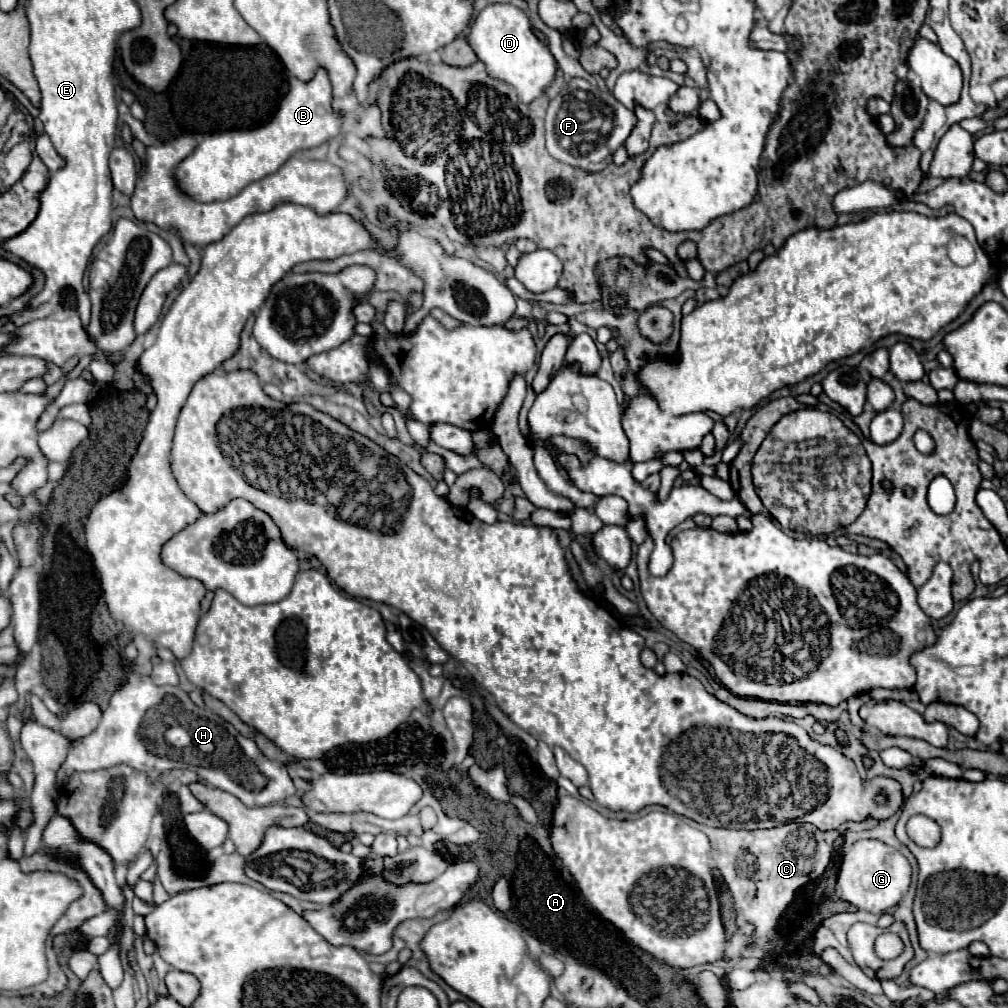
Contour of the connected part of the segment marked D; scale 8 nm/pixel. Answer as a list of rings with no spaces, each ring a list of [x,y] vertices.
[[[489,4],[477,16],[467,38],[469,38],[469,44],[473,46],[477,58],[481,62],[485,62],[489,74],[493,78],[505,80],[511,86],[515,86],[521,102],[531,102],[531,100],[539,98],[543,94],[545,86],[549,86],[555,76],[557,62],[555,62],[553,54],[531,32],[531,22],[529,22],[527,14],[511,4]]]

